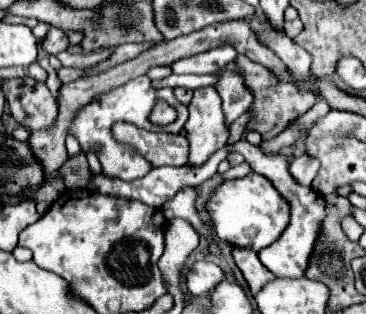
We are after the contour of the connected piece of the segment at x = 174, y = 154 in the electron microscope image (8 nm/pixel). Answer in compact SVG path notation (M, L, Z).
M116 123L112 135L120 143L128 143L138 155L142 155L152 167L162 165L186 165L188 163L188 139L184 135L172 135L164 131L144 131L132 123Z

